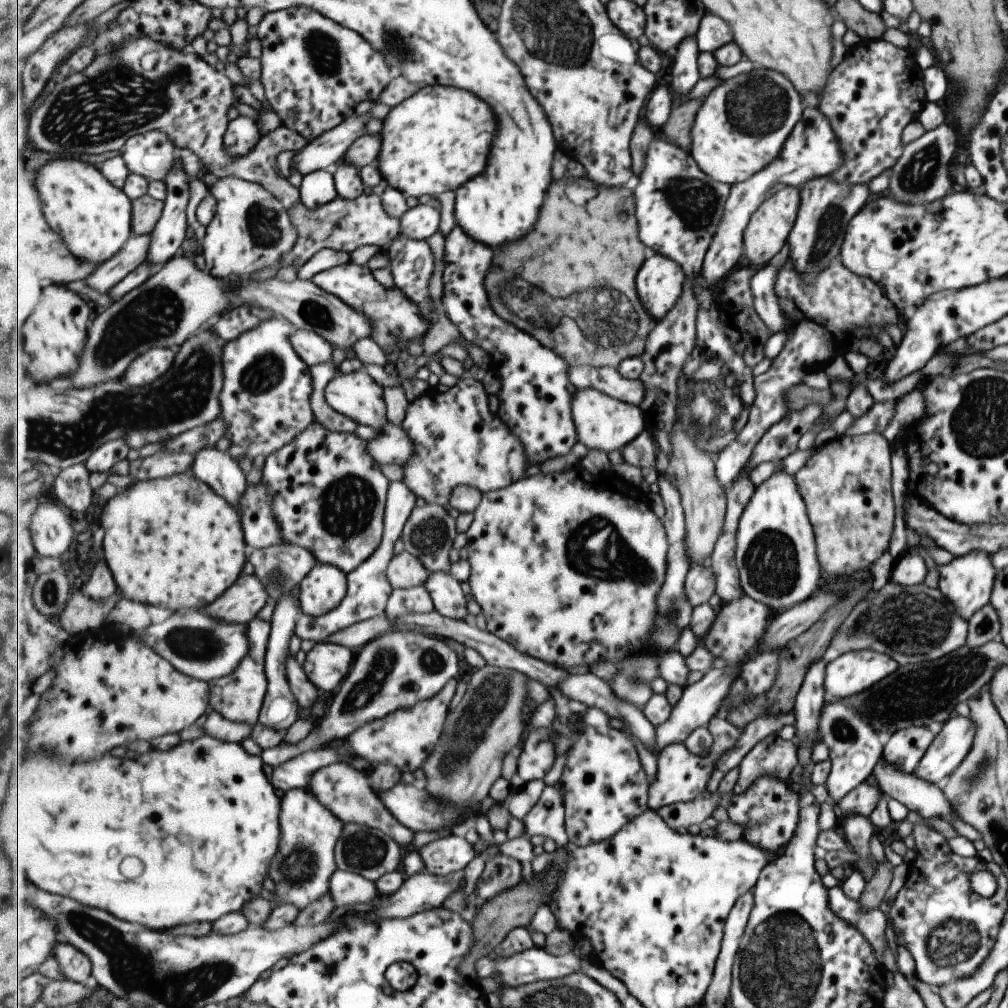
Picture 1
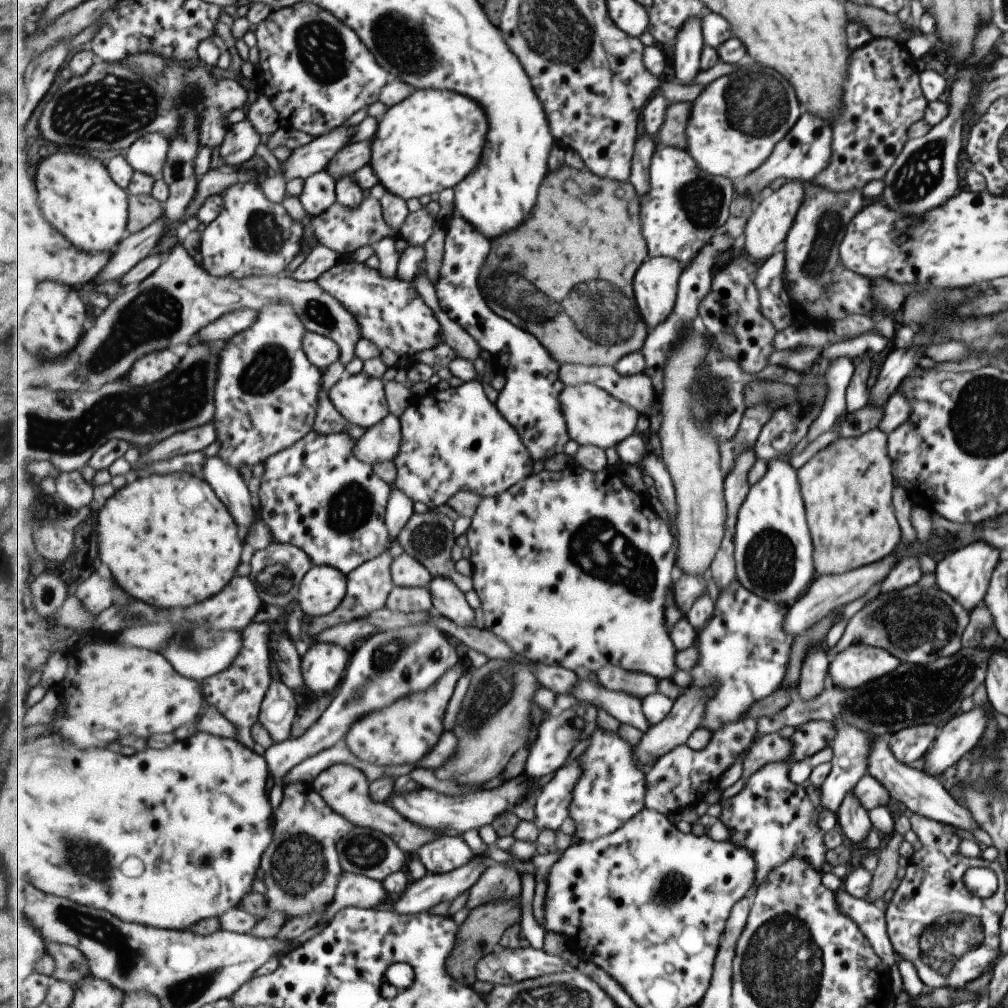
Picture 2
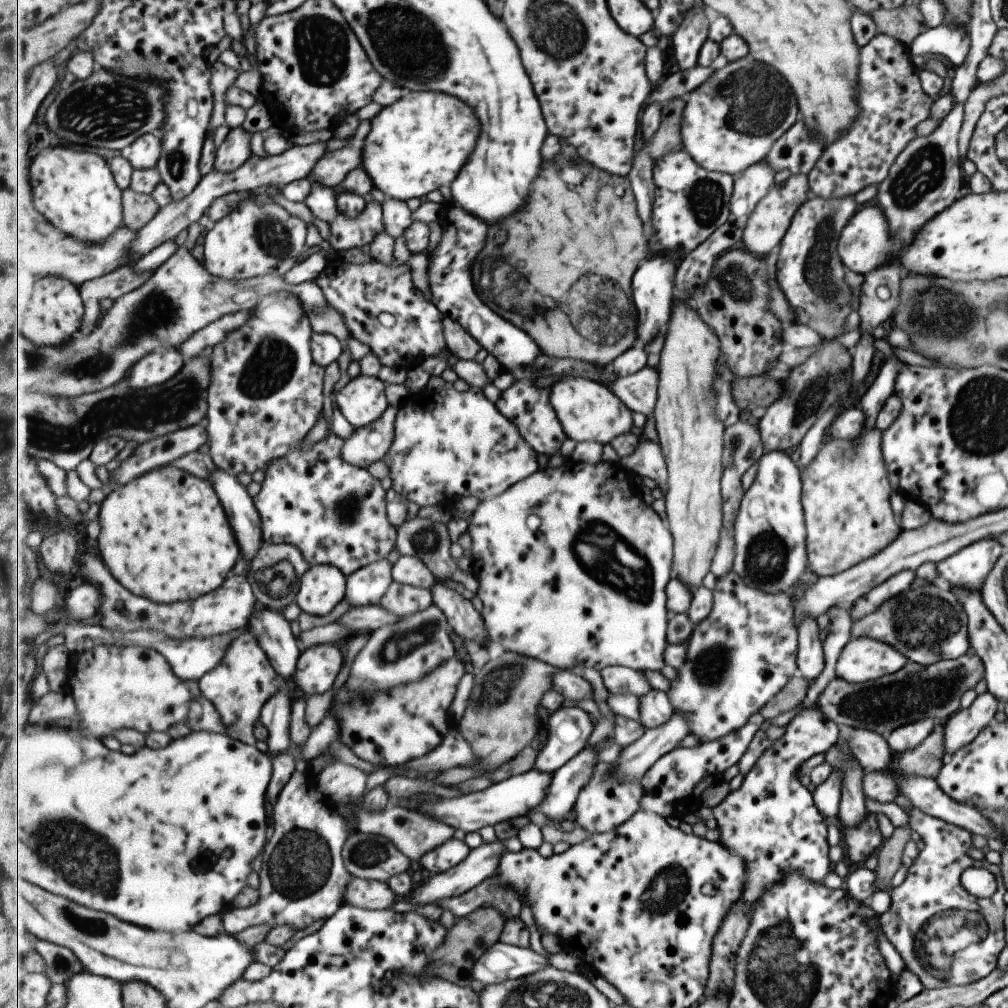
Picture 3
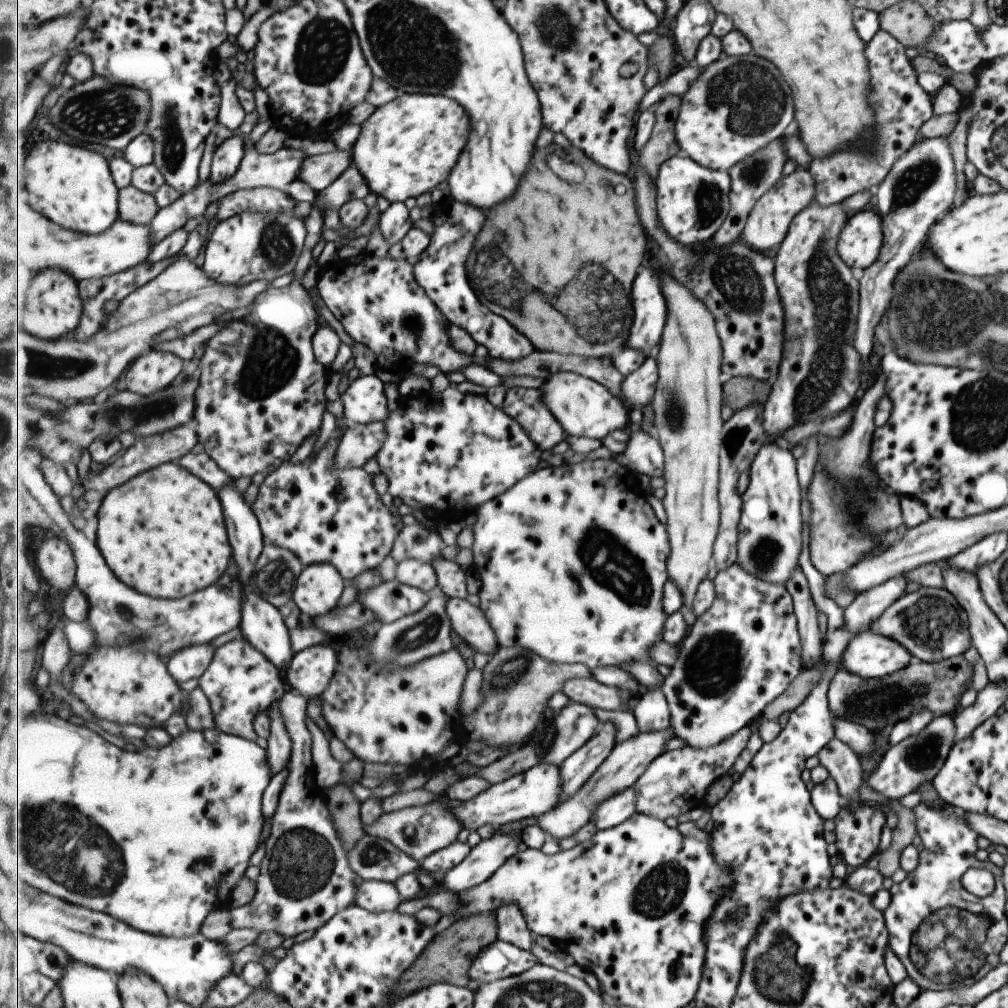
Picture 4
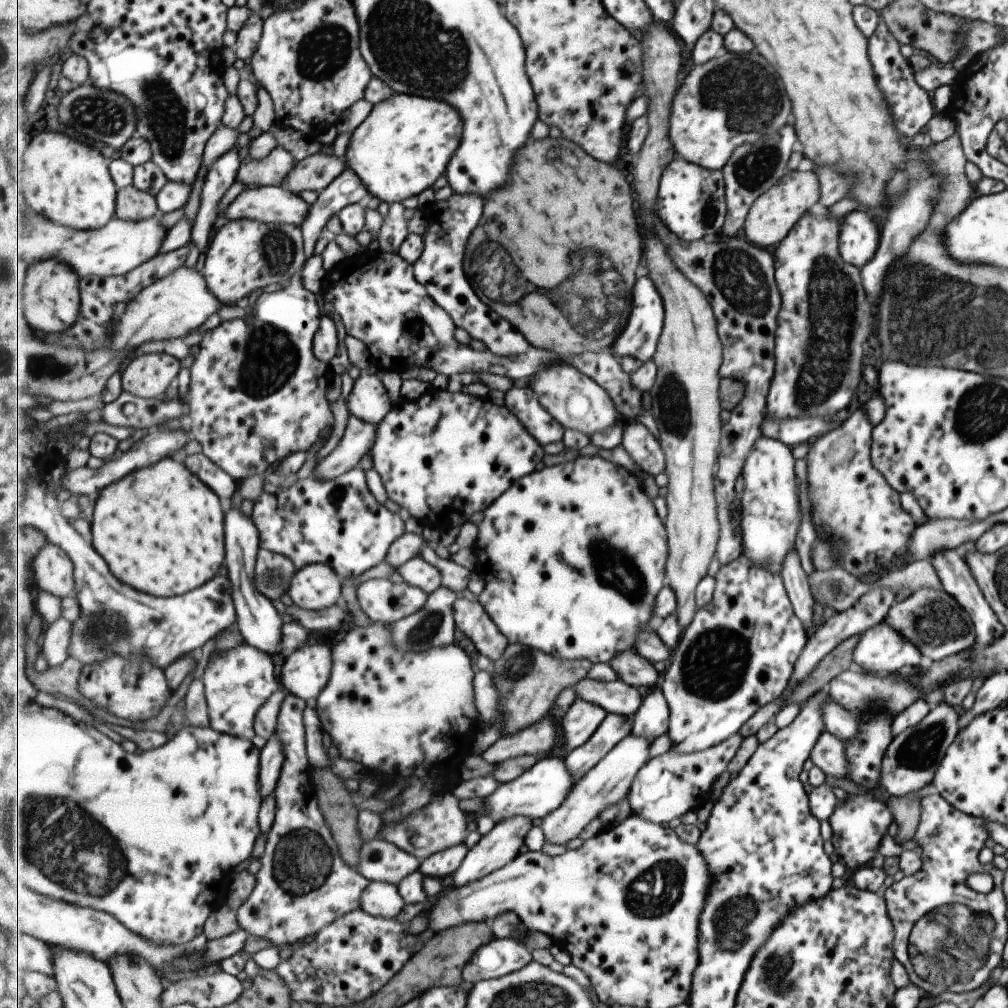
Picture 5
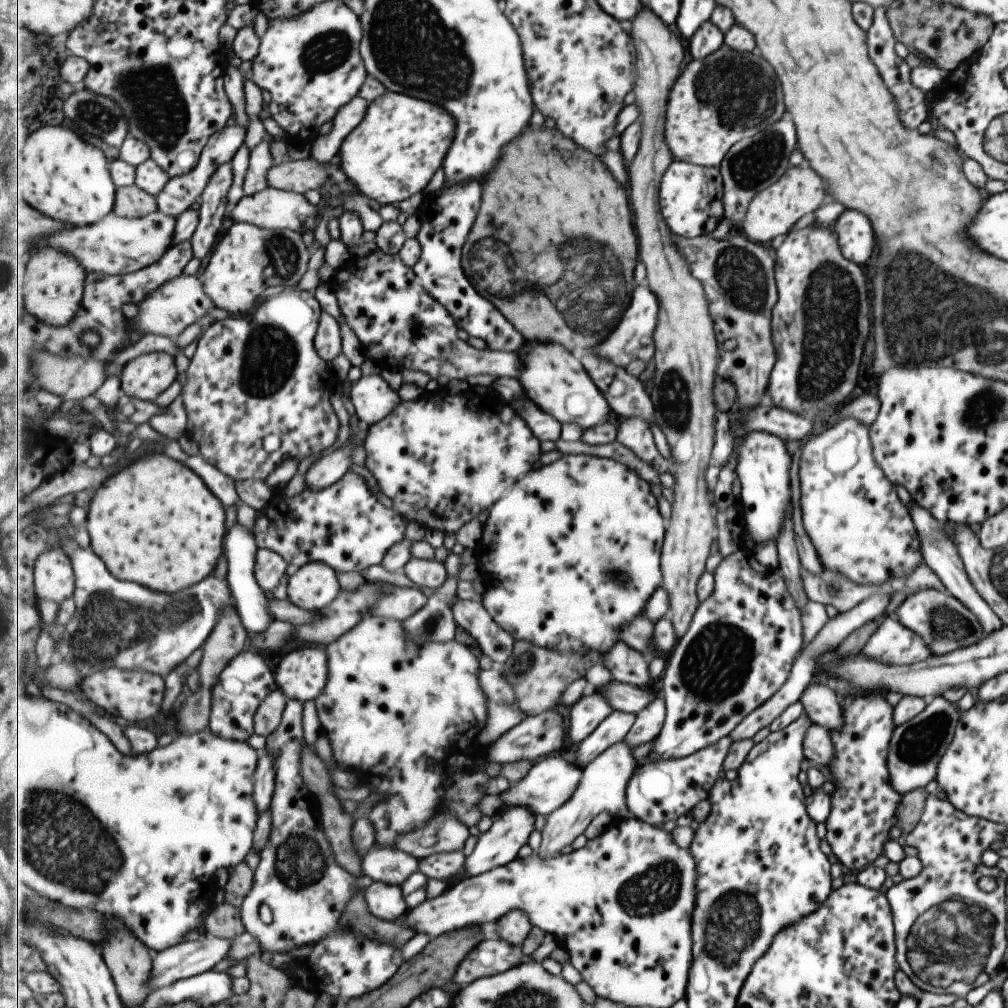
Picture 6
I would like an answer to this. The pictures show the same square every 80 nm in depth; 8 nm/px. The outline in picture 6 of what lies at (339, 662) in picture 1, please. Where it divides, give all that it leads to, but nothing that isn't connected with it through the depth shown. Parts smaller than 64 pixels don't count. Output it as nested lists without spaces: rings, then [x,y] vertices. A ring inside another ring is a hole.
[[[307,645],[292,650],[278,662],[274,675],[289,699],[304,703],[317,700],[330,675],[326,647]]]

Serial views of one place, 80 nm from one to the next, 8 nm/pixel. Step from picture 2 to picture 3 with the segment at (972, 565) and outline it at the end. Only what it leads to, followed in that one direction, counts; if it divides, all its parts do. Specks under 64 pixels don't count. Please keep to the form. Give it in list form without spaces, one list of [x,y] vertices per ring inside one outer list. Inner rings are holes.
[[[994,537],[978,540],[959,549],[954,555],[948,556],[945,560],[936,564],[938,576],[947,580],[951,590],[955,587],[962,589],[975,589],[978,591],[984,581],[987,572],[993,568],[994,562],[1004,551],[1002,544],[996,541]]]

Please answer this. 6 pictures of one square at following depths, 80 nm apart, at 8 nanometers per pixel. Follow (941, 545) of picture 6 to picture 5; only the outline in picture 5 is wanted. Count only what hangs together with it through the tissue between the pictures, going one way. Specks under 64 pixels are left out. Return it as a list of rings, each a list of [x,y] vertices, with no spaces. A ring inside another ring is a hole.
[[[956,549],[940,550],[931,555],[928,561],[940,580],[942,590],[952,596],[957,601],[957,604],[969,615],[975,635],[974,646],[990,645],[995,638],[1001,636],[1003,631],[1005,631],[1003,625],[997,620],[995,613],[983,598],[980,588],[976,585],[969,568],[967,568],[967,564],[963,560],[961,552]]]

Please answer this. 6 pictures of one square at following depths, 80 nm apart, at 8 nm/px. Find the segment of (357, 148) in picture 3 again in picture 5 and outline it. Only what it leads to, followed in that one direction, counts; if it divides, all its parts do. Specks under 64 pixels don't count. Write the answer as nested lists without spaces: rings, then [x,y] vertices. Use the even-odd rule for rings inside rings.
[[[317,153],[302,161],[297,162],[297,166],[288,172],[282,182],[294,193],[303,191],[323,192],[345,169],[347,162],[345,157],[325,155]]]

